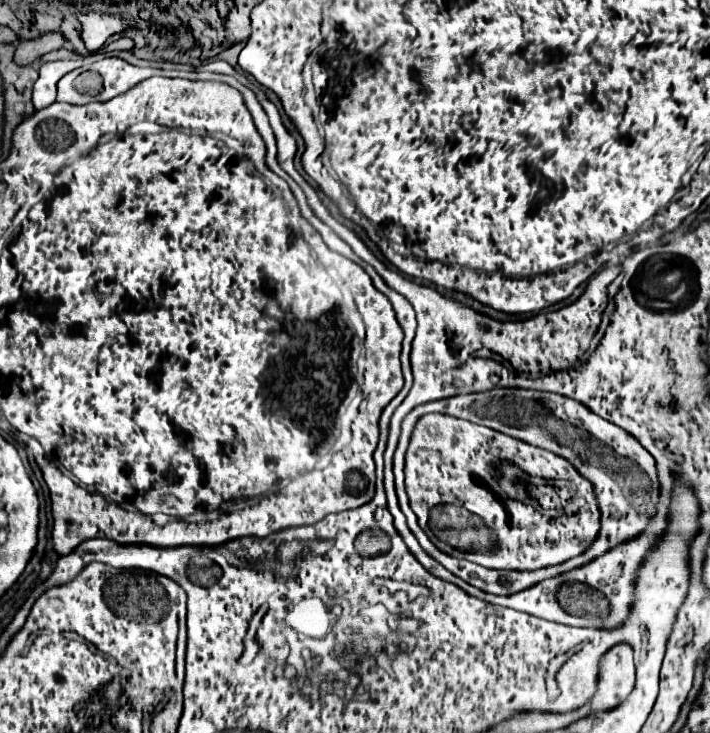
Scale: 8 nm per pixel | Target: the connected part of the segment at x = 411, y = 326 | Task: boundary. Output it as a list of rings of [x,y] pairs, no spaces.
[[[363,269],[363,271],[371,277],[373,285],[375,285],[383,295],[387,295],[387,299],[391,301],[391,305],[393,305],[393,309],[395,309],[395,315],[397,315],[397,321],[399,321],[399,325],[401,325],[401,329],[403,329],[403,333],[405,333],[405,339],[403,339],[403,341],[411,343],[413,337],[415,337],[415,327],[417,327],[415,311],[413,311],[411,303],[409,303],[403,295],[399,295],[399,293],[393,291],[391,287],[387,287],[385,281],[377,275],[377,271],[371,271],[371,269]]]

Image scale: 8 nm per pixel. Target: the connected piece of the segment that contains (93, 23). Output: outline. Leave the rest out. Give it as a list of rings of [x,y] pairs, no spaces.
[[[83,13],[79,15],[79,21],[83,25],[81,37],[89,53],[99,51],[109,35],[121,33],[133,23],[133,19],[123,15],[101,15],[101,13]]]

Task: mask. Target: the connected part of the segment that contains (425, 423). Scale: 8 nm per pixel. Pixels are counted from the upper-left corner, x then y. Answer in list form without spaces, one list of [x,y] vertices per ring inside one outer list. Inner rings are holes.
[[[447,415],[421,417],[411,435],[405,479],[407,479],[411,509],[417,515],[421,529],[431,539],[433,539],[433,535],[427,525],[429,509],[439,503],[455,503],[455,505],[467,507],[468,511],[481,517],[491,531],[496,532],[497,543],[501,543],[501,551],[475,551],[475,553],[459,551],[459,549],[455,551],[457,557],[463,557],[467,561],[473,561],[473,563],[489,567],[489,569],[519,571],[525,569],[525,571],[529,571],[529,569],[549,567],[549,565],[567,561],[567,559],[571,559],[571,541],[567,541],[567,537],[563,537],[563,535],[555,535],[559,531],[559,527],[569,527],[569,529],[579,527],[579,533],[575,531],[575,535],[585,535],[587,541],[591,541],[589,537],[593,537],[599,529],[599,511],[593,501],[593,489],[591,489],[589,481],[575,471],[563,457],[557,457],[551,451],[537,449],[529,443],[503,435],[493,429],[473,425],[471,421],[465,421],[465,419],[447,417]],[[505,465],[517,467],[519,471],[523,471],[529,477],[565,483],[567,493],[571,493],[571,489],[573,489],[569,483],[577,483],[577,491],[575,491],[577,509],[563,517],[549,517],[539,511],[536,513],[536,509],[529,503],[523,503],[523,501],[517,501],[511,497],[505,499],[505,495],[501,495],[501,491],[503,491],[501,483],[497,482],[497,477],[491,475],[493,467],[499,471]],[[536,515],[541,515],[541,519],[536,519]],[[519,523],[521,523],[521,527],[517,527]]]

